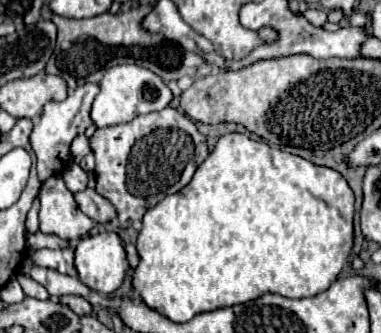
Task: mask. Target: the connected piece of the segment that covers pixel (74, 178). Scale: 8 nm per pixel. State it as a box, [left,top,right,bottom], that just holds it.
[62,164,88,194]

